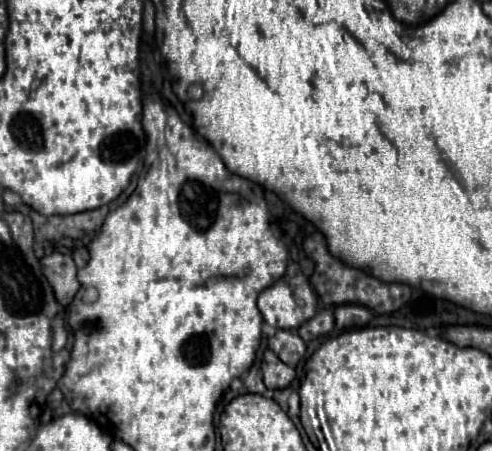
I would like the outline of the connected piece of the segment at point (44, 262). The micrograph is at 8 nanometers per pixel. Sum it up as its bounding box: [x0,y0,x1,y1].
[40,253,80,305]

